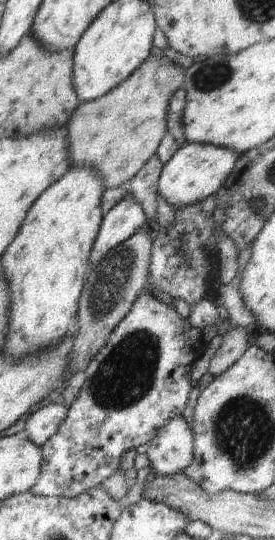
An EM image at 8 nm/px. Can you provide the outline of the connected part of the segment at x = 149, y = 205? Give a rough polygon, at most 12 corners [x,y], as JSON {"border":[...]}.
{"border":[[154,155],[127,184],[148,220],[157,221],[162,167]]}

